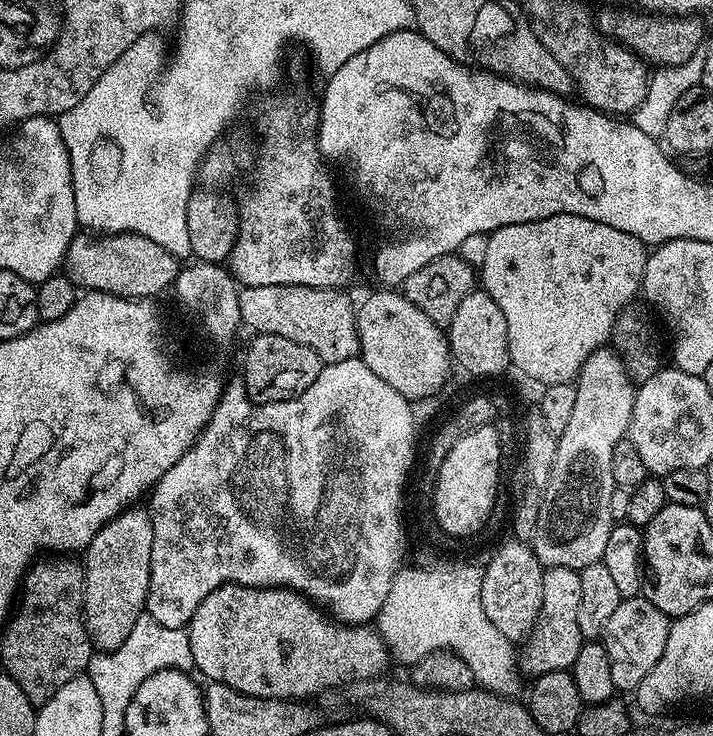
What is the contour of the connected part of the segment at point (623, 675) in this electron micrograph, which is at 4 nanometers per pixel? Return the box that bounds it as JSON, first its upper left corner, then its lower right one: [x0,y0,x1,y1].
[602,595,669,693]

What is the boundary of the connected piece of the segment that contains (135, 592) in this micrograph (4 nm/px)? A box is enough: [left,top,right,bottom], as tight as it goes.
[82,506,154,653]

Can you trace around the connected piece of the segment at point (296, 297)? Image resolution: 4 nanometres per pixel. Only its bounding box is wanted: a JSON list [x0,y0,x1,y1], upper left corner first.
[238,284,360,364]

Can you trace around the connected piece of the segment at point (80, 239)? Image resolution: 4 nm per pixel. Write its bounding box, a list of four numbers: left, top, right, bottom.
[62,232,182,300]

